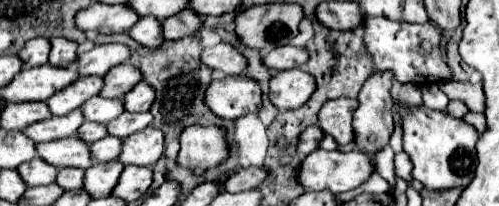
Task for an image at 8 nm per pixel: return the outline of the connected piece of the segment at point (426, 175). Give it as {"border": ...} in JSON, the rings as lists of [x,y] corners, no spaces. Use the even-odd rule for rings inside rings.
{"border":[[[393,95],[393,111],[399,115],[401,131],[403,131],[403,151],[409,155],[413,161],[413,179],[421,181],[429,189],[451,189],[451,187],[467,187],[475,175],[477,167],[477,151],[475,143],[479,139],[479,133],[475,131],[473,125],[465,123],[463,119],[457,119],[449,115],[447,111],[435,111],[427,109],[425,105],[415,105],[415,107],[405,107],[397,95]]]}

